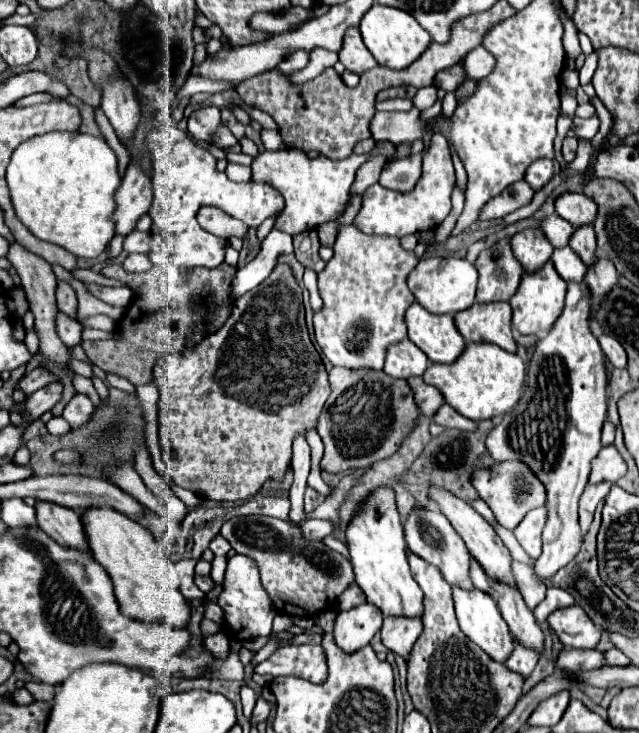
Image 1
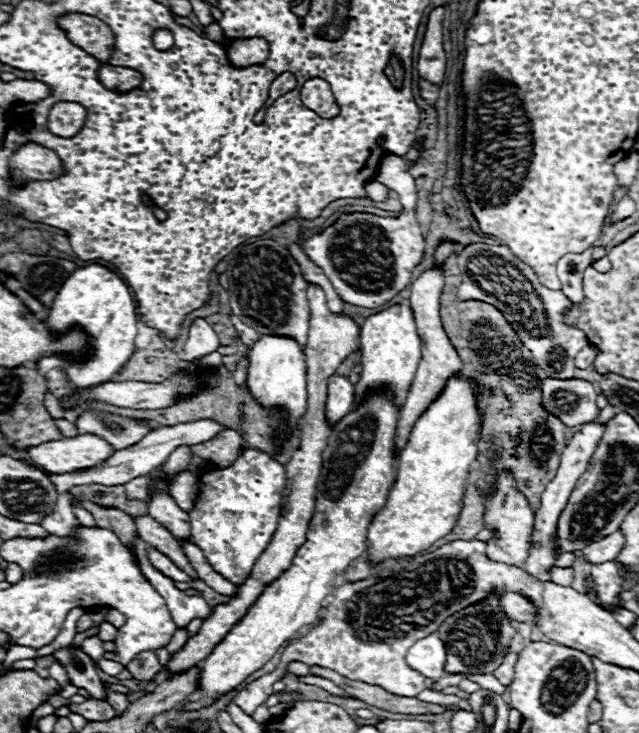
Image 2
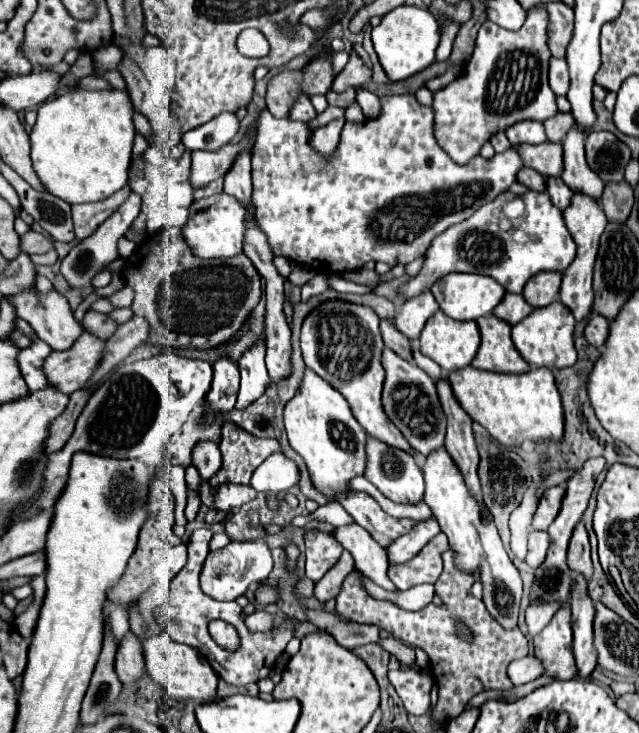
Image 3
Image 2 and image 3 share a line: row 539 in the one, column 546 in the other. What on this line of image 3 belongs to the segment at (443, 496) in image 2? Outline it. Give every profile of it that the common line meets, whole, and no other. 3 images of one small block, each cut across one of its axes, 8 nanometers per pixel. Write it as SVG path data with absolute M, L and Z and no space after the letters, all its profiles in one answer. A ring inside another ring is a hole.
M472 366L464 370L456 370L448 374L448 380L452 384L454 396L460 402L460 406L472 416L474 422L482 424L494 440L498 440L506 448L520 448L524 440L542 442L542 440L556 440L560 442L564 436L564 408L560 400L560 392L556 388L556 380L550 368L532 368L526 374L494 374L494 372L482 372Z

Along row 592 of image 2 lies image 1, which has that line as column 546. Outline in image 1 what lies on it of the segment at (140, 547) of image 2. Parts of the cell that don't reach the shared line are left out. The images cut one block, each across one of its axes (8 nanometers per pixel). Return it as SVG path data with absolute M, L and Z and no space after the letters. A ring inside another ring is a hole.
M536 160L528 172L526 172L526 182L534 188L534 190L542 190L550 178L554 174L554 164L552 160Z

